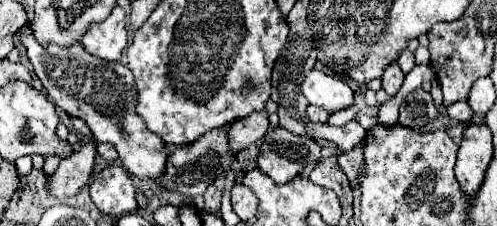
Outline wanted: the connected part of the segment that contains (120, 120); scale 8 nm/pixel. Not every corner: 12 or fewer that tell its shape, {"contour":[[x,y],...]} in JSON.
{"contour":[[21,41],[49,99],[113,143],[131,177],[159,179],[165,141],[137,115],[123,63],[81,43]]}

